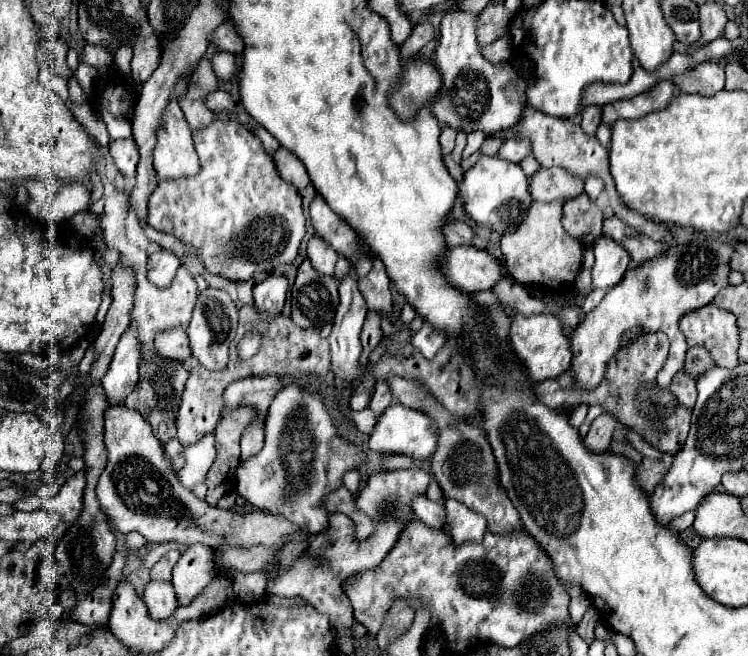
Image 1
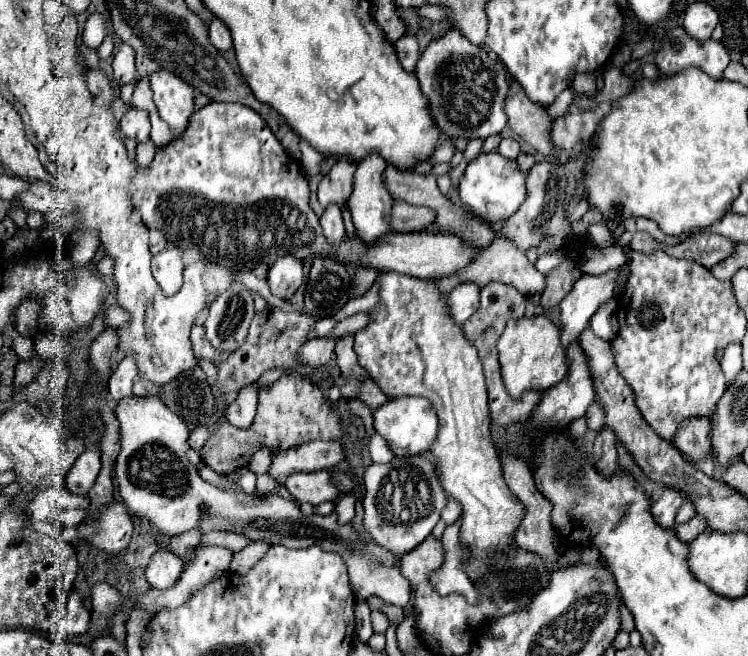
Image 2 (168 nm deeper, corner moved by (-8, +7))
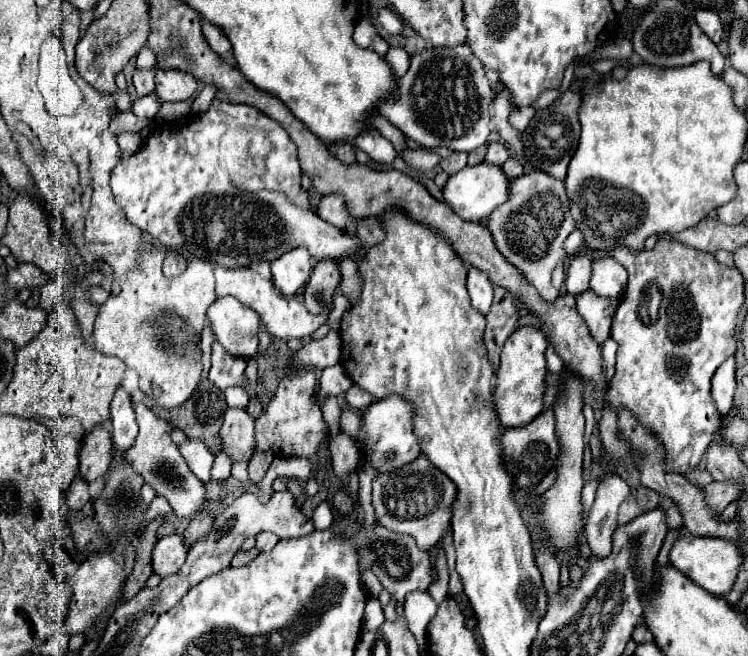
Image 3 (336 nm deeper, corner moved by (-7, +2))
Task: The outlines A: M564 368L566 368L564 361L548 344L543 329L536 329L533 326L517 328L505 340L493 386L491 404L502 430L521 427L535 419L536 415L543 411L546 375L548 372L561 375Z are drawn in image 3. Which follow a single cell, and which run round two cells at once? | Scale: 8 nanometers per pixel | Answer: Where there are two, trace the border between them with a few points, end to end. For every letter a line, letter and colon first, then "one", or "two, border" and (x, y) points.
A: two, border (549, 345), (544, 351), (547, 372)

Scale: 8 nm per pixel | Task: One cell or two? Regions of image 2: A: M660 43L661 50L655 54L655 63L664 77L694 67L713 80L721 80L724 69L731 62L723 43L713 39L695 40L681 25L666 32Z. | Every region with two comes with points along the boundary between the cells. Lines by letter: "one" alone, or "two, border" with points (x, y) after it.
A: one

